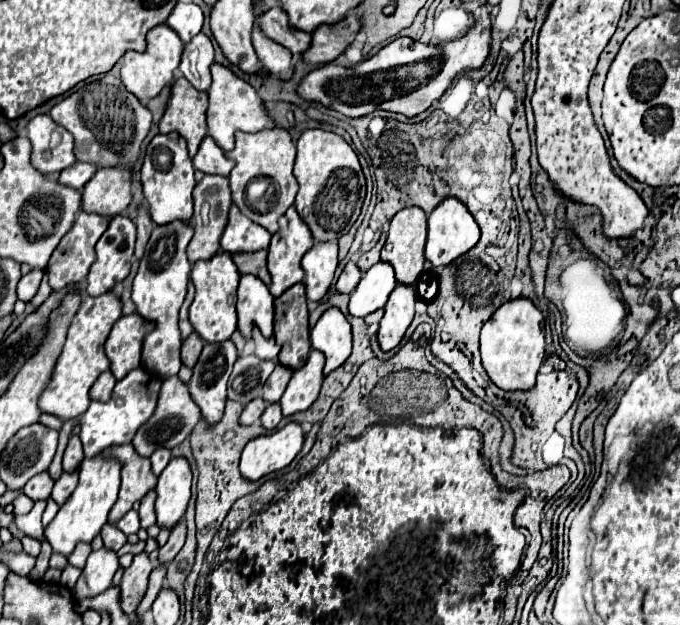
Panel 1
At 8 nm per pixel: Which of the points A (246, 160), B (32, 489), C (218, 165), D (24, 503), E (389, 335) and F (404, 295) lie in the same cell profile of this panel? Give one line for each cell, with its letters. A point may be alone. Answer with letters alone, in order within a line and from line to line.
A
B
C
D
E F

